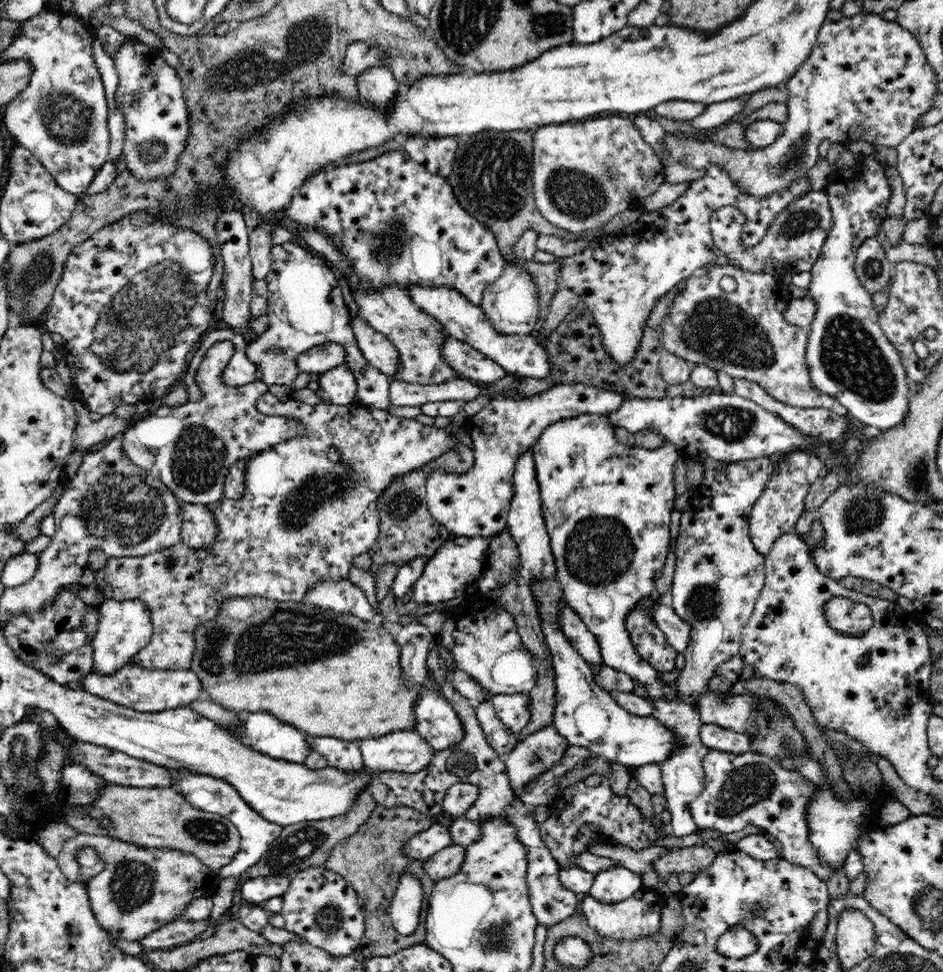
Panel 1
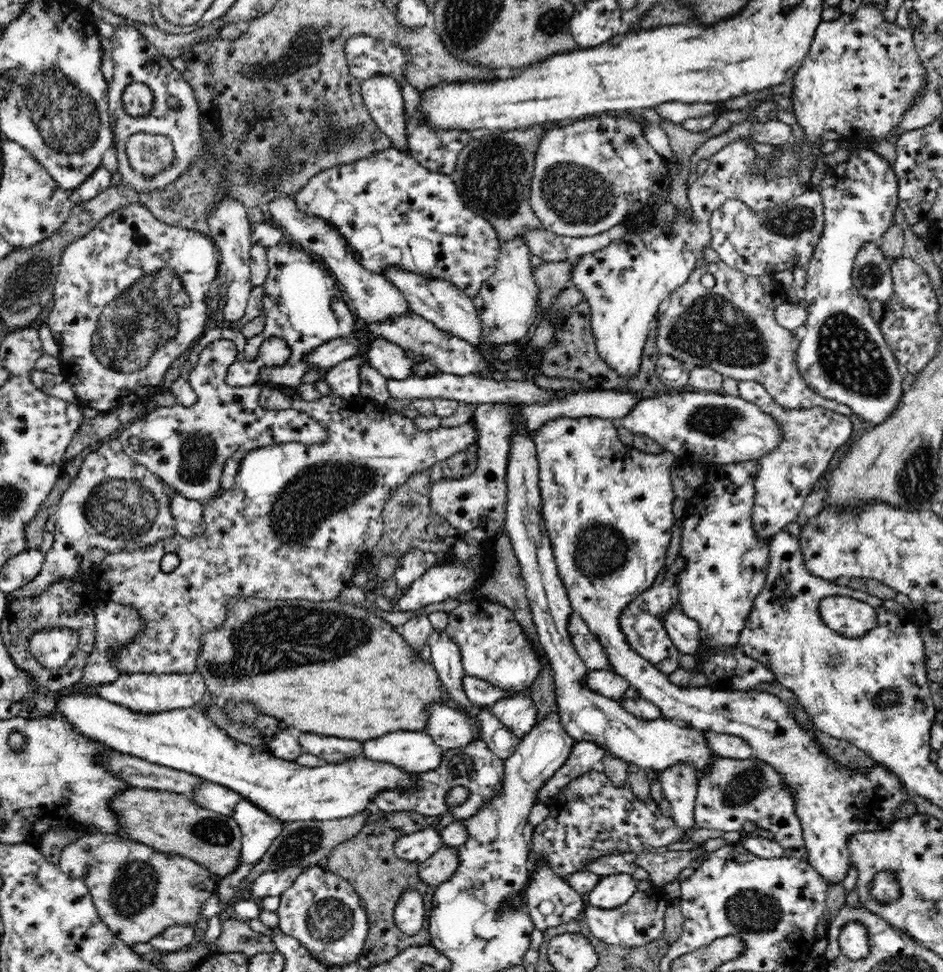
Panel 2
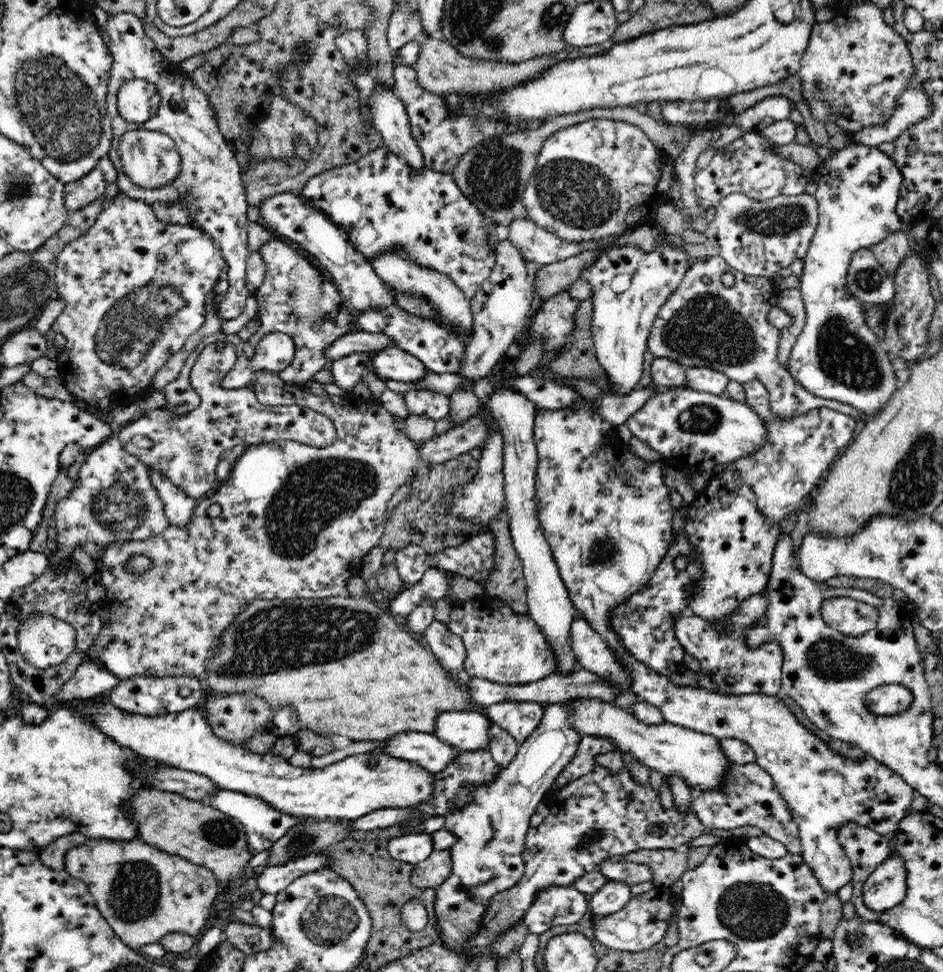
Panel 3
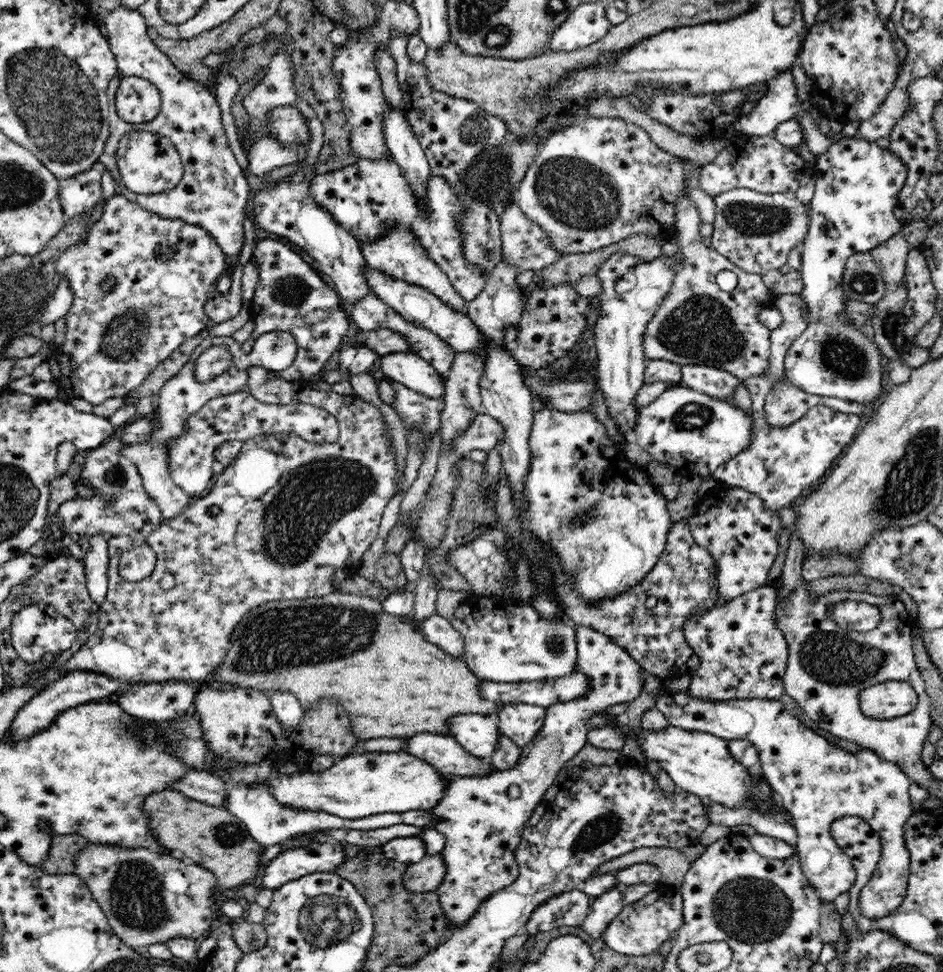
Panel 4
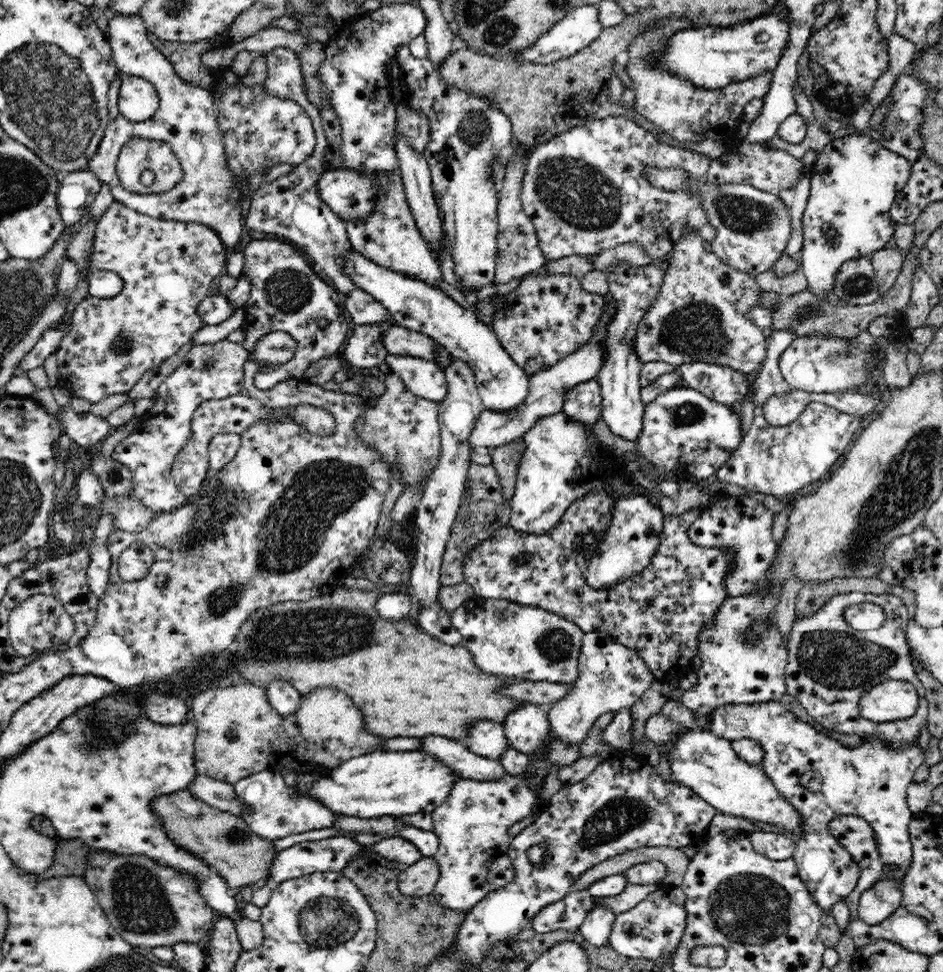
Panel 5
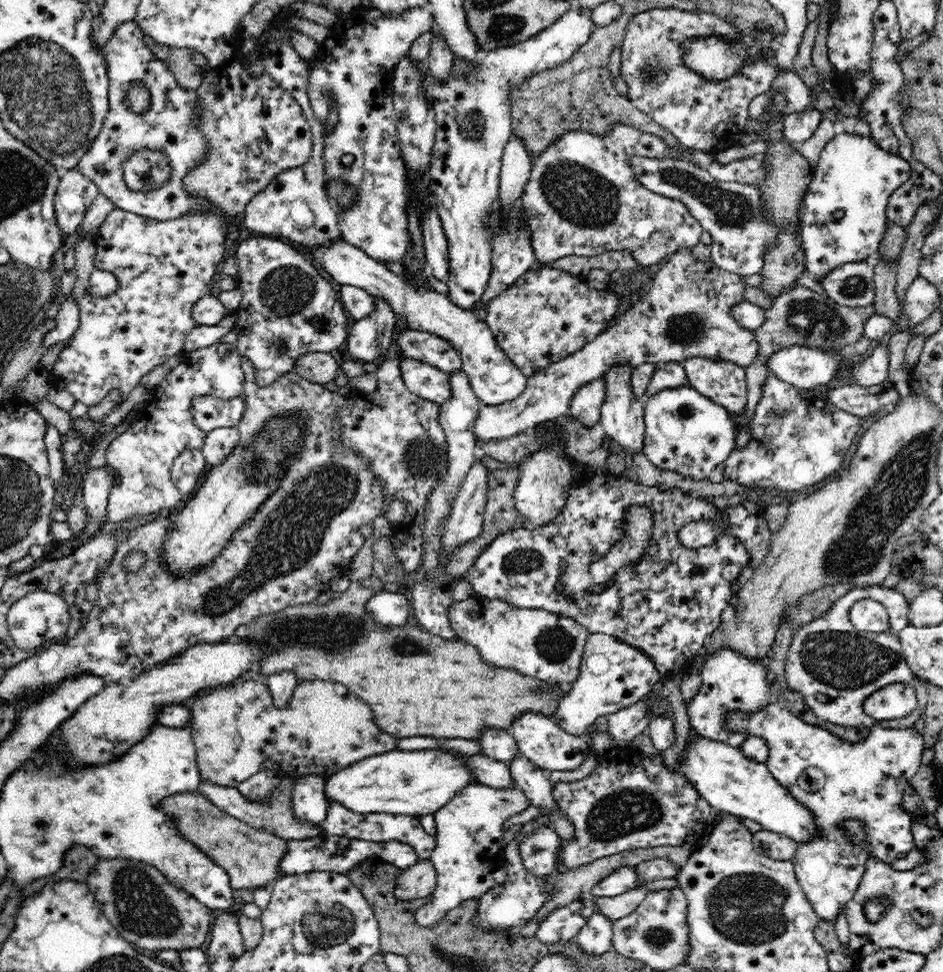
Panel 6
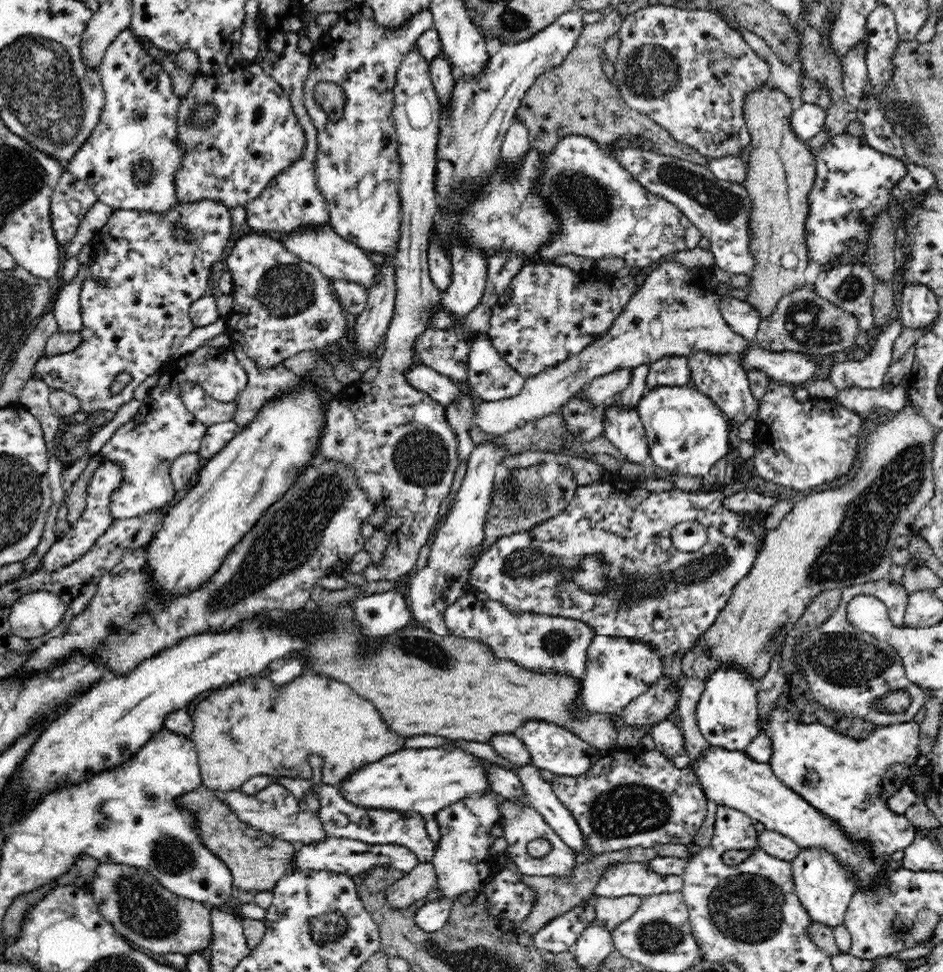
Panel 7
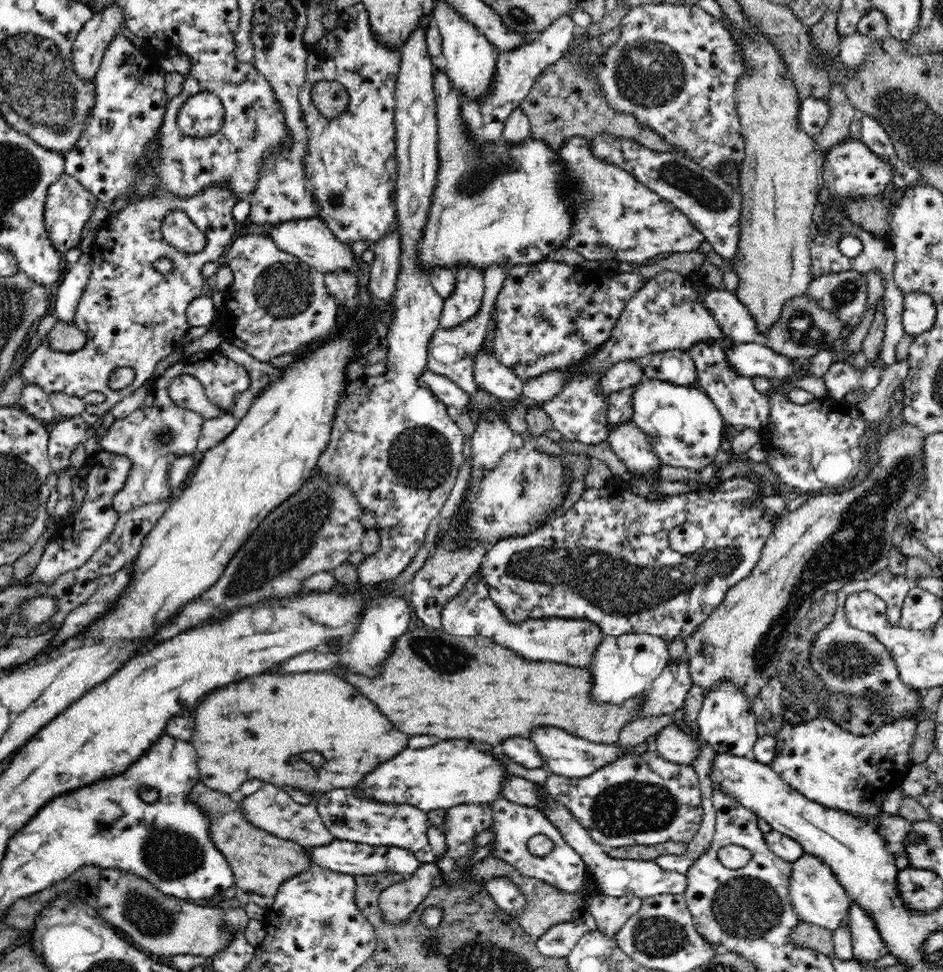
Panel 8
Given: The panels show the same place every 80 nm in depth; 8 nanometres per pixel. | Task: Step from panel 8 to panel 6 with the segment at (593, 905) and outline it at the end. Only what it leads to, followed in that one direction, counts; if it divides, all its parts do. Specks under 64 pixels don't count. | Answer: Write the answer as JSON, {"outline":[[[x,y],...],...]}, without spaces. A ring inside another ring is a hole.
{"outline":[[[636,888],[636,890],[628,890],[625,894],[620,894],[620,896],[596,897],[595,907],[603,916],[614,922],[619,918],[632,914],[648,894],[649,891],[644,888],[640,888],[640,890]]]}

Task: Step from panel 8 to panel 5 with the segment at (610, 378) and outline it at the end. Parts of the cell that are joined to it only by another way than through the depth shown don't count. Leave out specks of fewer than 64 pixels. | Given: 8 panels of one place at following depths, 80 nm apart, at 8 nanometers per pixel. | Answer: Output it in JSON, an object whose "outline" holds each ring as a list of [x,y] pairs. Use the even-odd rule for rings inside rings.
{"outline":[[[596,379],[574,386],[574,389],[568,392],[568,396],[564,400],[563,413],[584,422],[587,426],[592,427],[602,419],[601,410],[601,387]]]}

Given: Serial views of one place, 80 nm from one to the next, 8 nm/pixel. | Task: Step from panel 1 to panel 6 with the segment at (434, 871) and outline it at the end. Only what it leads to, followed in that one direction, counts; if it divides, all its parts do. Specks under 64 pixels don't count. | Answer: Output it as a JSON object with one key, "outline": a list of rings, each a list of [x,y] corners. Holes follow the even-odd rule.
{"outline":[[[431,859],[418,861],[412,868],[402,870],[398,876],[392,896],[401,902],[424,898],[434,892],[437,872]]]}

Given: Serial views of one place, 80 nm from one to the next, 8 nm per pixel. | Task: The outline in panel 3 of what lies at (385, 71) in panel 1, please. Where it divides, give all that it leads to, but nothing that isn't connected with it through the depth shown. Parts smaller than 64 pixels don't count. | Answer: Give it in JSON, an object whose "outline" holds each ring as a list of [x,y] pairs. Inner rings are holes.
{"outline":[[[376,84],[369,105],[373,126],[382,135],[383,146],[404,159],[410,167],[424,168],[423,154],[412,136],[406,107],[393,88]]]}

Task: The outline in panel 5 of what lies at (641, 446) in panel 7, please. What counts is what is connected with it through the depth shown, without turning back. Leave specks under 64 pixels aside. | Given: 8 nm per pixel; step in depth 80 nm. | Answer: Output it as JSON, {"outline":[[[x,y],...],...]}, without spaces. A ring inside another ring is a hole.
{"outline":[[[619,262],[609,266],[605,273],[616,311],[606,324],[606,336],[603,338],[604,360],[596,376],[596,381],[601,387],[601,416],[614,435],[636,442],[644,428],[646,405],[641,400],[640,372],[643,364],[640,363],[636,351],[632,349],[634,336],[640,320],[644,318],[644,314],[654,304],[660,292],[666,270],[653,263],[646,266],[632,266]]]}

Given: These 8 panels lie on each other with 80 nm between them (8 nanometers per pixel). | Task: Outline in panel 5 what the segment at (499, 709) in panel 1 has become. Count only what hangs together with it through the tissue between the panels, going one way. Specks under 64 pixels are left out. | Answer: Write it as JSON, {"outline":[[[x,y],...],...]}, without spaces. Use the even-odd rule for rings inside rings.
{"outline":[[[530,703],[516,707],[504,718],[504,732],[509,740],[509,746],[524,753],[528,758],[546,759],[552,765],[566,767],[576,762],[580,757],[580,744],[564,744],[559,738],[551,736],[550,723],[548,720],[549,711],[547,707],[536,706]]]}

